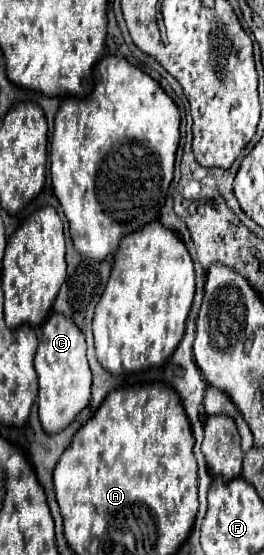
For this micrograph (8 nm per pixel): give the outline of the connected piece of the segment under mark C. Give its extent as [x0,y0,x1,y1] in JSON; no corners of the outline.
[35,312,91,434]

